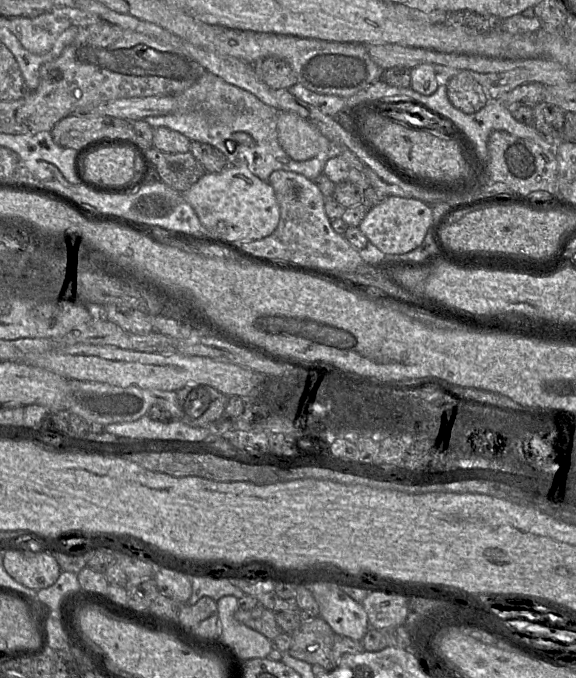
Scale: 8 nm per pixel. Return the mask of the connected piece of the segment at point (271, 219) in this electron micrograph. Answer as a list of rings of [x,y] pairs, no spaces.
[[[245,164],[229,165],[217,173],[205,173],[187,191],[179,192],[193,208],[200,222],[212,237],[229,242],[260,240],[271,235],[278,227],[280,208],[272,186],[254,175]]]

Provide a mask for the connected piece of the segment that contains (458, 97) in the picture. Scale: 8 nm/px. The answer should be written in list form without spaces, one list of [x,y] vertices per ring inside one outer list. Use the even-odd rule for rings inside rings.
[[[458,73],[447,83],[450,102],[465,113],[475,113],[490,100],[483,87],[469,74]]]

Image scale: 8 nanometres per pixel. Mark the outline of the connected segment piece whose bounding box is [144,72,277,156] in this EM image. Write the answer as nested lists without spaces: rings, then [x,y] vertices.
[[[205,72],[189,88],[177,95],[177,111],[181,114],[167,114],[149,116],[144,120],[152,128],[167,127],[180,132],[192,142],[207,143],[225,156],[227,155],[226,142],[235,144],[251,143],[251,128],[253,123],[266,117],[277,117],[274,111],[257,100],[250,92],[226,83],[221,78]]]

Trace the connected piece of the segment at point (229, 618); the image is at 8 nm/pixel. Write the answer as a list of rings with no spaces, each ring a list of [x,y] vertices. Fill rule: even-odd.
[[[224,596],[216,601],[220,620],[220,636],[242,660],[267,658],[273,642],[259,632],[239,623],[234,618],[238,598]]]

